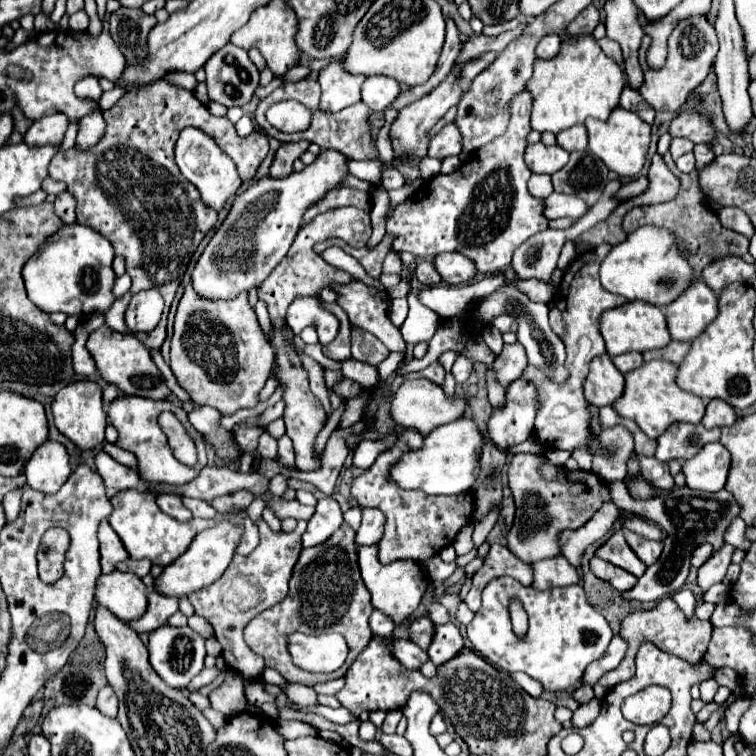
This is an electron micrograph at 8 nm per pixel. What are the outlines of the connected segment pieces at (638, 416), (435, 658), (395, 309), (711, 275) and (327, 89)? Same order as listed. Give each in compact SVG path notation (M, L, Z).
M649 361L643 363L643 367L631 371L625 375L625 391L623 395L611 405L621 417L635 419L635 423L649 435L651 439L657 439L663 435L663 431L671 423L701 423L701 417L705 413L705 403L701 397L695 397L693 393L687 393L677 387L675 383L677 365L669 361Z
M445 623L445 625L435 625L435 635L433 635L433 641L431 641L427 653L435 665L441 665L441 663L449 661L451 657L455 657L463 647L465 647L465 643L463 643L455 623Z
M406 297L391 299L390 319L397 328L400 328L404 323L408 309L409 306Z
M727 255L711 261L703 271L703 281L719 293L725 285L739 281L751 285L755 279L755 267L745 263L743 259L737 259L737 255Z
M331 61L319 73L321 85L321 109L323 111L341 111L357 101L361 101L359 89L365 81L365 75L351 75L339 67L337 61Z

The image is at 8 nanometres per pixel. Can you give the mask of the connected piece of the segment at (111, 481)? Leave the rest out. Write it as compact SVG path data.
M107 453L97 455L95 467L105 481L105 487L113 487L113 489L137 489L137 487L141 487L141 479L139 479L137 471L117 463Z

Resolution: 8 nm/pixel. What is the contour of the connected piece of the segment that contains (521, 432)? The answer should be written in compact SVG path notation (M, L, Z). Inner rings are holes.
M517 379L511 383L511 387L507 389L507 403L503 409L499 411L493 411L491 419L489 419L489 435L491 435L491 441L497 445L497 447L513 447L513 445L519 445L523 441L529 439L529 435L533 433L533 419L535 419L535 387L525 383L523 379Z

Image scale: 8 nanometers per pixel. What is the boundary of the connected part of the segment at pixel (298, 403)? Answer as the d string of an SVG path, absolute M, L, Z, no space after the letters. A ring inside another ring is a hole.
M275 327L273 345L277 349L277 359L275 359L273 373L279 377L281 383L287 383L287 389L285 389L285 395L283 395L283 401L287 403L287 409L285 409L283 419L285 419L285 425L287 425L287 435L291 437L293 449L295 449L295 455L297 455L297 461L295 461L297 469L301 469L301 471L317 471L321 467L321 457L315 451L315 439L317 439L317 433L327 423L327 413L325 413L323 405L317 401L317 397L309 391L307 371L303 371L297 353L293 349L285 347L285 339L283 339L285 335L293 337L291 331L283 331L281 327Z

